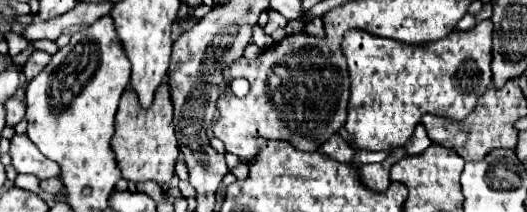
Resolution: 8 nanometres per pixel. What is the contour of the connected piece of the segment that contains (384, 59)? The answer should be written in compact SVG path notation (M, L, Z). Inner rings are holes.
M491 20L479 22L467 32L451 32L439 42L411 46L349 30L343 54L351 74L351 98L347 116L349 146L355 150L393 150L403 146L423 114L465 120L477 106L483 90L491 86Z

